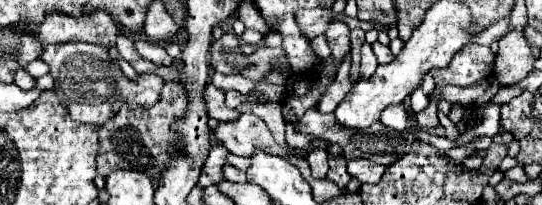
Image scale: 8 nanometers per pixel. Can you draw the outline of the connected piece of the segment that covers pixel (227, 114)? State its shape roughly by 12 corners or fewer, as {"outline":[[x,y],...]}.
{"outline":[[206,87],[208,113],[216,121],[236,121],[238,109],[228,109],[224,91]]}

